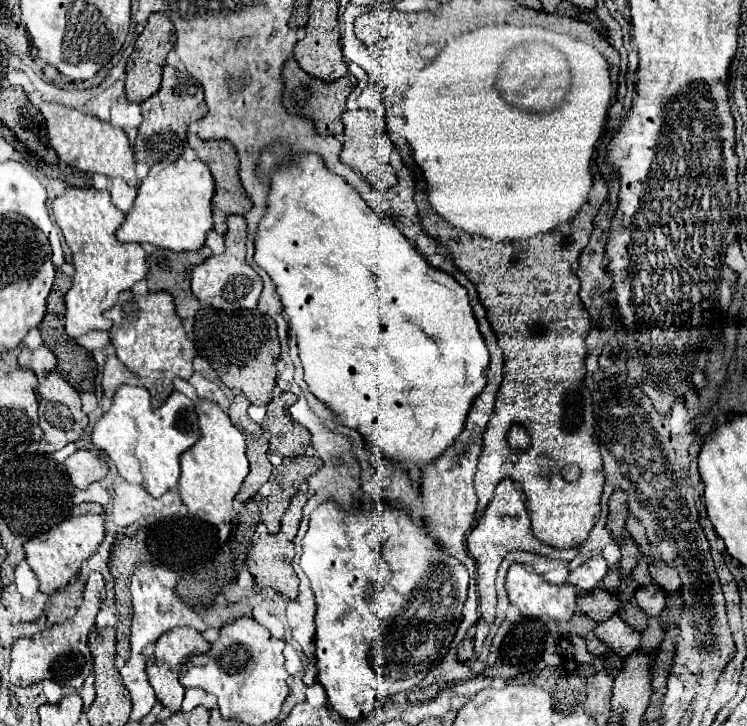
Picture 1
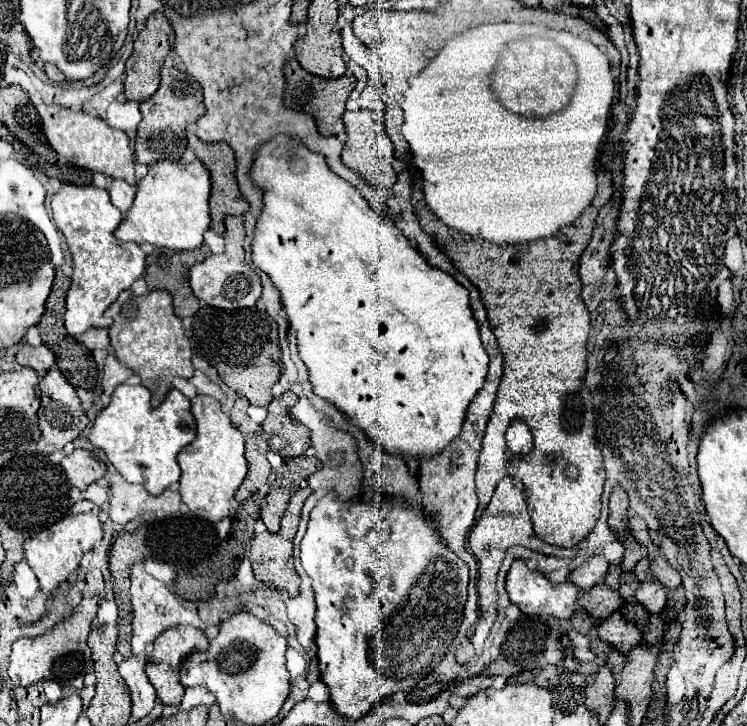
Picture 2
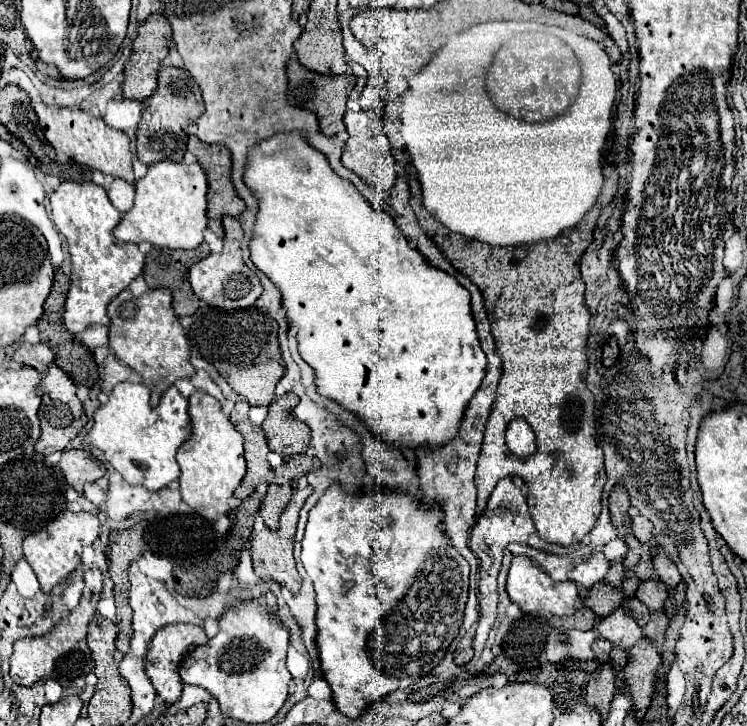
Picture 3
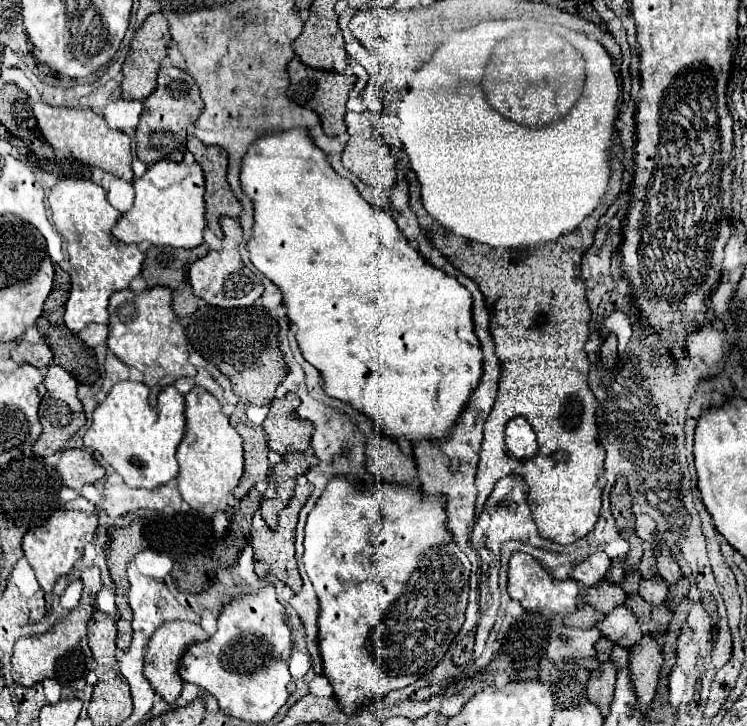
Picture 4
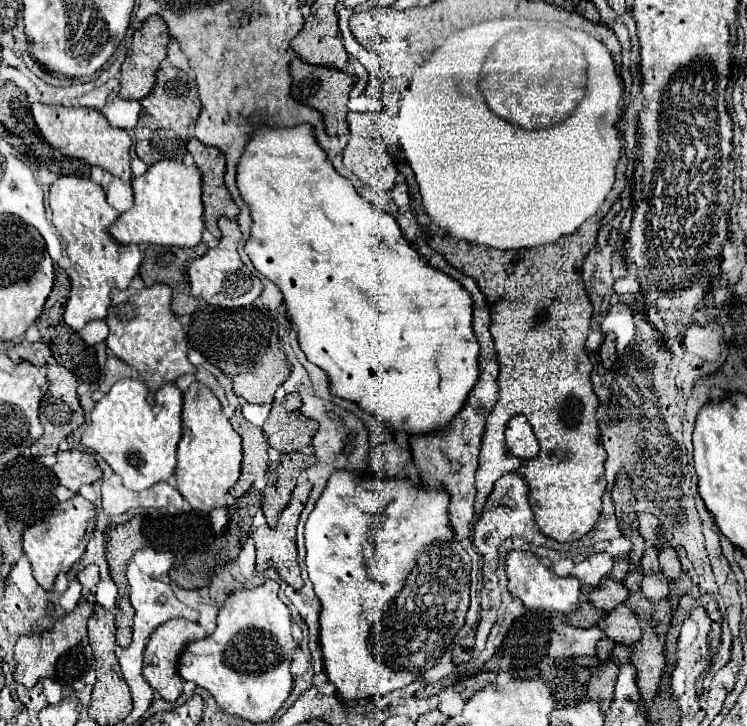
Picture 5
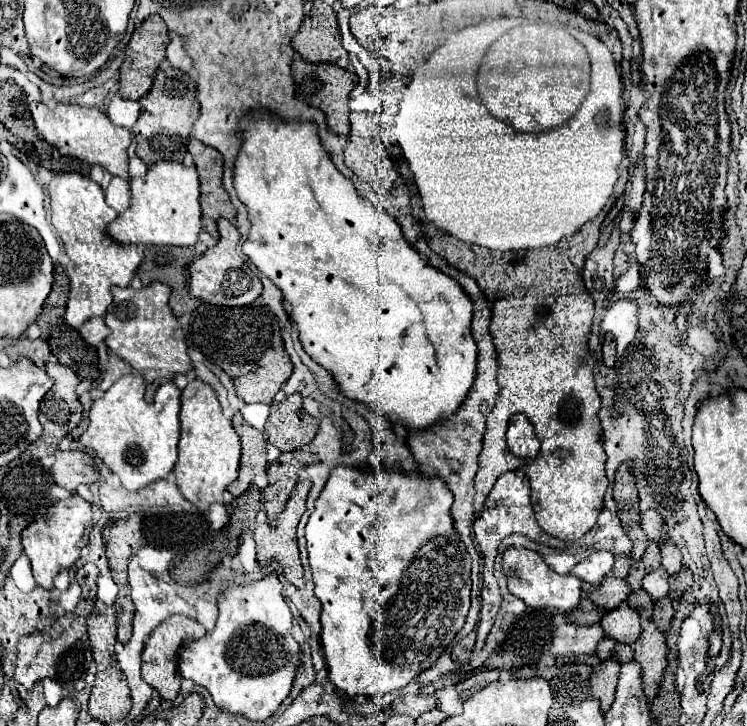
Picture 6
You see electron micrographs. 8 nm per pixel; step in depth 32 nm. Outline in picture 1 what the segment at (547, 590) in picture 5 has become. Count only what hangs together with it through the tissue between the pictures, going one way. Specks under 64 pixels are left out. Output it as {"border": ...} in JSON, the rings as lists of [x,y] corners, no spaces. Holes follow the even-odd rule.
{"border":[[[512,564],[508,568],[506,592],[508,592],[510,604],[518,606],[522,616],[541,620],[543,624],[546,624],[550,618],[558,620],[558,622],[566,622],[576,612],[576,588],[574,586],[568,586],[568,584],[560,584],[560,586],[548,584],[542,576],[538,576],[536,572],[528,570],[522,564]]]}

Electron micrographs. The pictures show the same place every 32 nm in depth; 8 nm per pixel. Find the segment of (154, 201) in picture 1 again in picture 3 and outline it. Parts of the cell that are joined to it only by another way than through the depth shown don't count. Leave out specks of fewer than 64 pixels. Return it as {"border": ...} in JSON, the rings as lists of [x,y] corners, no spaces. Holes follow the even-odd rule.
{"border":[[[156,162],[148,166],[148,174],[136,182],[134,206],[122,216],[120,224],[114,228],[114,236],[120,242],[150,242],[152,246],[166,246],[172,250],[192,250],[200,246],[202,232],[208,226],[206,194],[208,176],[198,162]]]}

